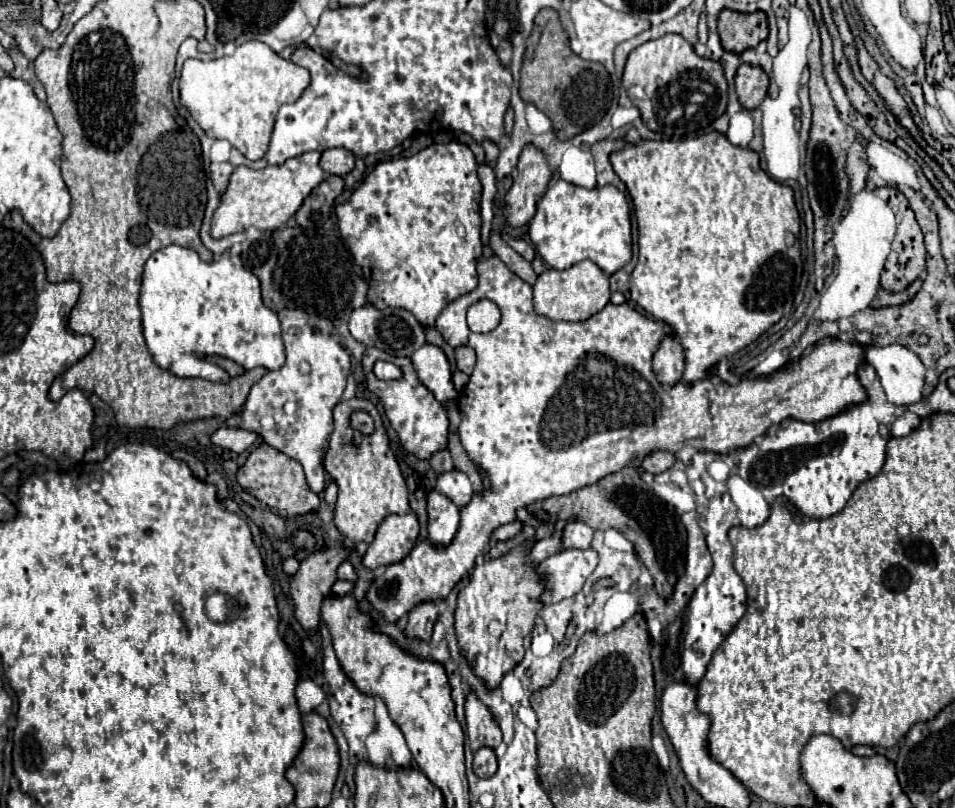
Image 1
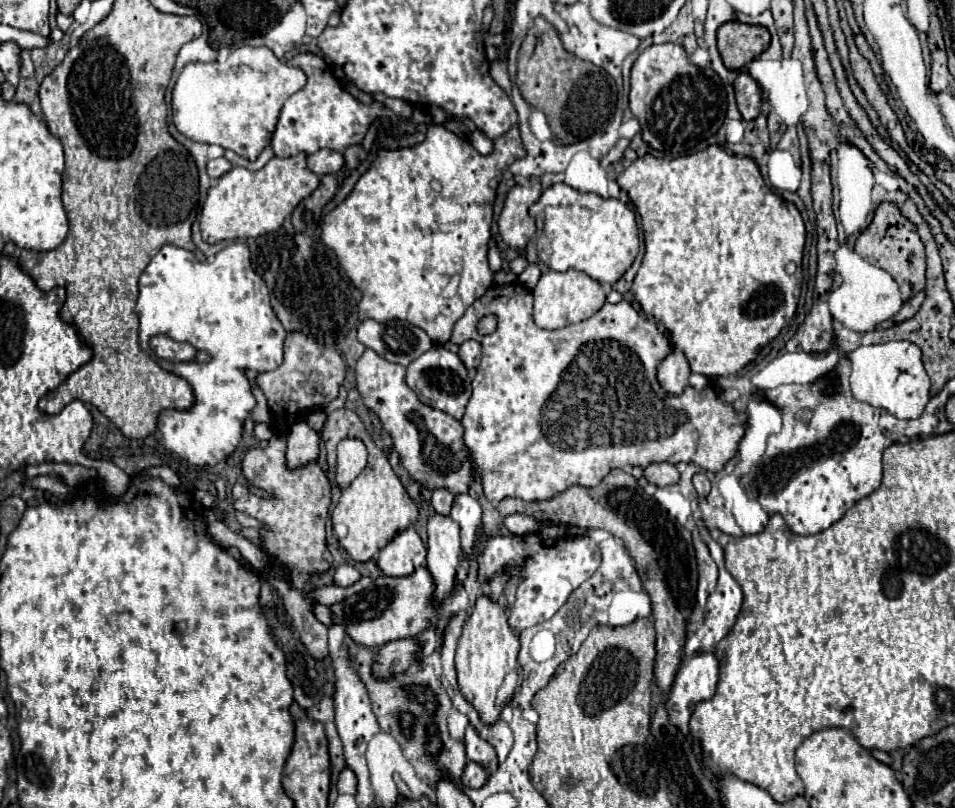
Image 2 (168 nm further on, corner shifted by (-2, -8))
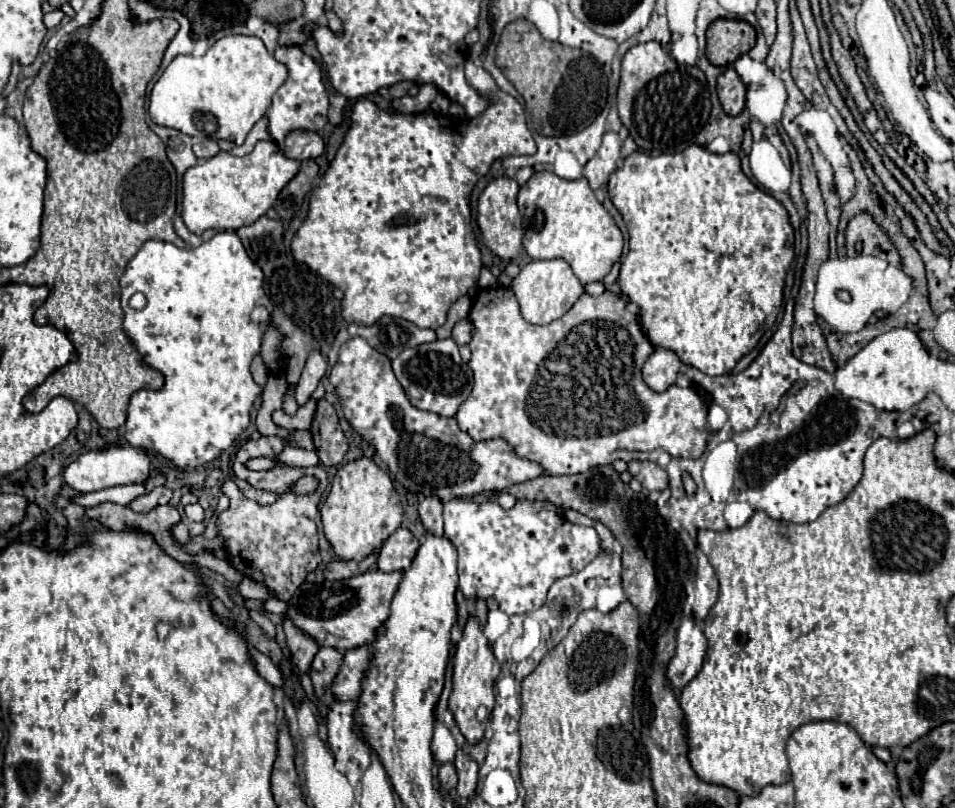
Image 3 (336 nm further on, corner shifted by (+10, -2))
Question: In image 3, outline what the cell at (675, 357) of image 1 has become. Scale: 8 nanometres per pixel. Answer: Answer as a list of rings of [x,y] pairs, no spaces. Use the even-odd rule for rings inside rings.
[[[655,348],[655,352],[643,364],[643,380],[655,392],[665,392],[679,374],[681,360],[673,350]]]

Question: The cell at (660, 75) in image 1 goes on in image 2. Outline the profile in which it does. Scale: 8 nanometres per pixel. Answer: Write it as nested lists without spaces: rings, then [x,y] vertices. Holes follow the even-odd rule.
[[[665,42],[659,46],[653,44],[639,54],[639,58],[635,60],[635,64],[631,68],[629,102],[631,102],[633,116],[641,124],[643,140],[651,148],[661,150],[661,152],[671,154],[671,156],[687,156],[687,154],[693,154],[693,152],[707,148],[709,140],[721,128],[721,124],[725,120],[725,112],[727,112],[725,88],[723,88],[723,82],[717,76],[717,72],[713,72],[711,68],[695,66],[689,60],[685,48],[681,48],[681,44],[673,44],[673,42]]]

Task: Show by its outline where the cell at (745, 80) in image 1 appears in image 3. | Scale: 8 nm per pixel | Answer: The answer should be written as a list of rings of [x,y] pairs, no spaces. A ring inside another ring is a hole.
[[[727,68],[717,78],[717,94],[723,110],[729,116],[739,116],[745,108],[745,84],[733,68]]]

